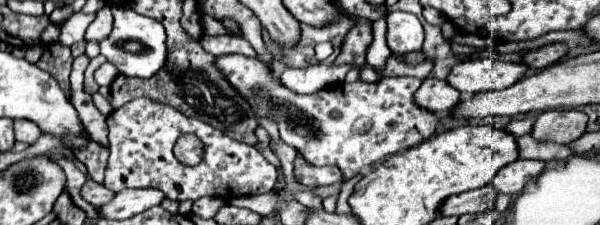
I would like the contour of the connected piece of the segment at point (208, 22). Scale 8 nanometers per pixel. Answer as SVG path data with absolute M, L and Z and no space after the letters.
M205 16L205 18L203 18L203 32L205 32L205 34L229 34L229 32L221 26L221 22L215 20L215 18L211 18L211 16Z

